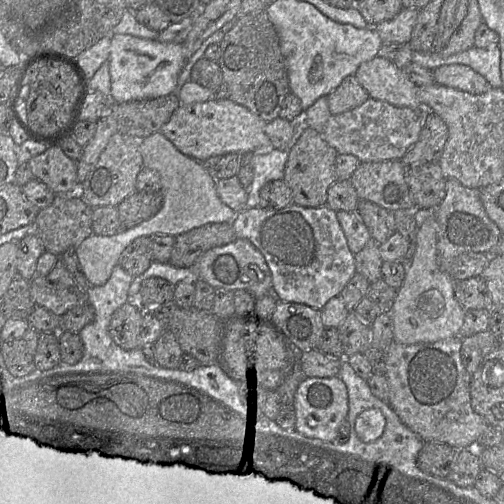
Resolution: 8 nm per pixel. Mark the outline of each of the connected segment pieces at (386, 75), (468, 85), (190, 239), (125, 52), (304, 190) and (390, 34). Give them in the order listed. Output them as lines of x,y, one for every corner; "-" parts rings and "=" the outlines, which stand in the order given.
376,56
362,63
354,75
369,97
397,107
424,109
418,99
417,86
403,68
392,61
=
462,64
442,65
433,70
435,83
470,94
484,94
491,86
472,68
=
231,222
208,223
175,237
168,262
177,267
191,267
206,250
236,239
=
116,34
109,50
111,99
115,103
155,99
172,94
188,60
182,44
162,43
158,40
=
305,128
296,143
288,151
283,180
292,191
292,202
305,207
327,204
329,187
336,181
336,158
338,152
324,139
323,134
=
403,8
393,19
381,22
374,26
383,44
409,43
418,18
419,10
420,9
415,8

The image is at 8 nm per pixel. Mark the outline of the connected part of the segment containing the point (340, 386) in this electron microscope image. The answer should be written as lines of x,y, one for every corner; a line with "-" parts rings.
339,375
333,377
307,377
298,386
294,398
297,427
300,433
323,441
337,438
349,412
348,389

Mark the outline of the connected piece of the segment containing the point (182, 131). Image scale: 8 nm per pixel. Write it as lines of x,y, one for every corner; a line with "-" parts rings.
229,98
224,100
209,100
193,104
181,104
173,113
170,120
164,124
160,132
186,156
199,162
204,162
210,157
228,153
245,153
271,148
271,142
265,133
265,121
251,113
245,107
236,104

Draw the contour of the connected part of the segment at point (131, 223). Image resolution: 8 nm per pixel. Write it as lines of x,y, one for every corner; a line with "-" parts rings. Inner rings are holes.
136,190
118,206
122,229
130,229
154,217
164,205
161,190

